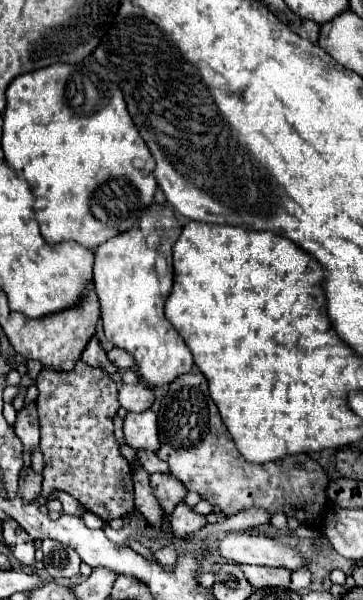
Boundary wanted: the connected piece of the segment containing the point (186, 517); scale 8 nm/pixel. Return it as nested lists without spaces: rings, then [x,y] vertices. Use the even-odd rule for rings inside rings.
[[[180,503],[172,513],[170,513],[170,529],[174,533],[174,537],[182,539],[188,537],[190,533],[194,533],[196,529],[206,525],[206,517],[198,515],[192,511],[192,507]]]

